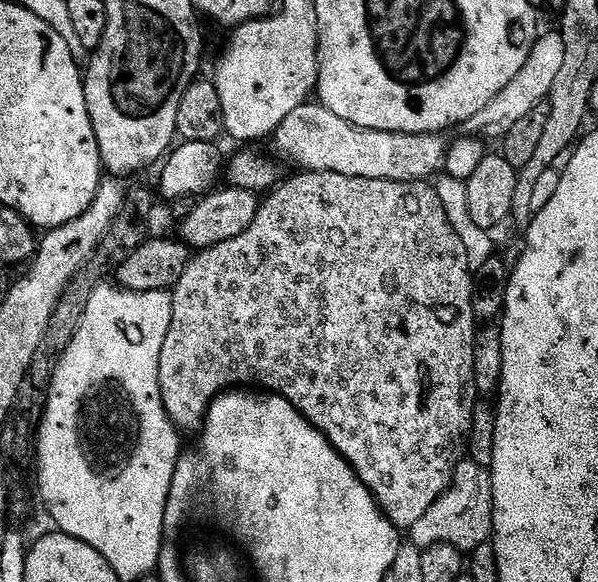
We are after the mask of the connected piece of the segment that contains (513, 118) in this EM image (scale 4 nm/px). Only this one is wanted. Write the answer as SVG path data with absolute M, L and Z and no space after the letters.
M543 32L534 42L532 51L528 55L528 63L524 63L524 67L520 67L520 75L516 75L516 79L512 79L508 83L508 87L504 87L504 91L500 91L500 95L496 95L496 99L492 99L492 103L488 103L488 107L480 107L480 111L476 111L476 115L472 115L466 120L465 132L469 136L479 139L505 137L508 131L512 131L512 127L516 127L516 123L520 123L520 119L524 119L524 115L528 115L536 106L543 104L549 98L552 83L556 83L556 74L559 73L563 63L564 39L561 32Z

